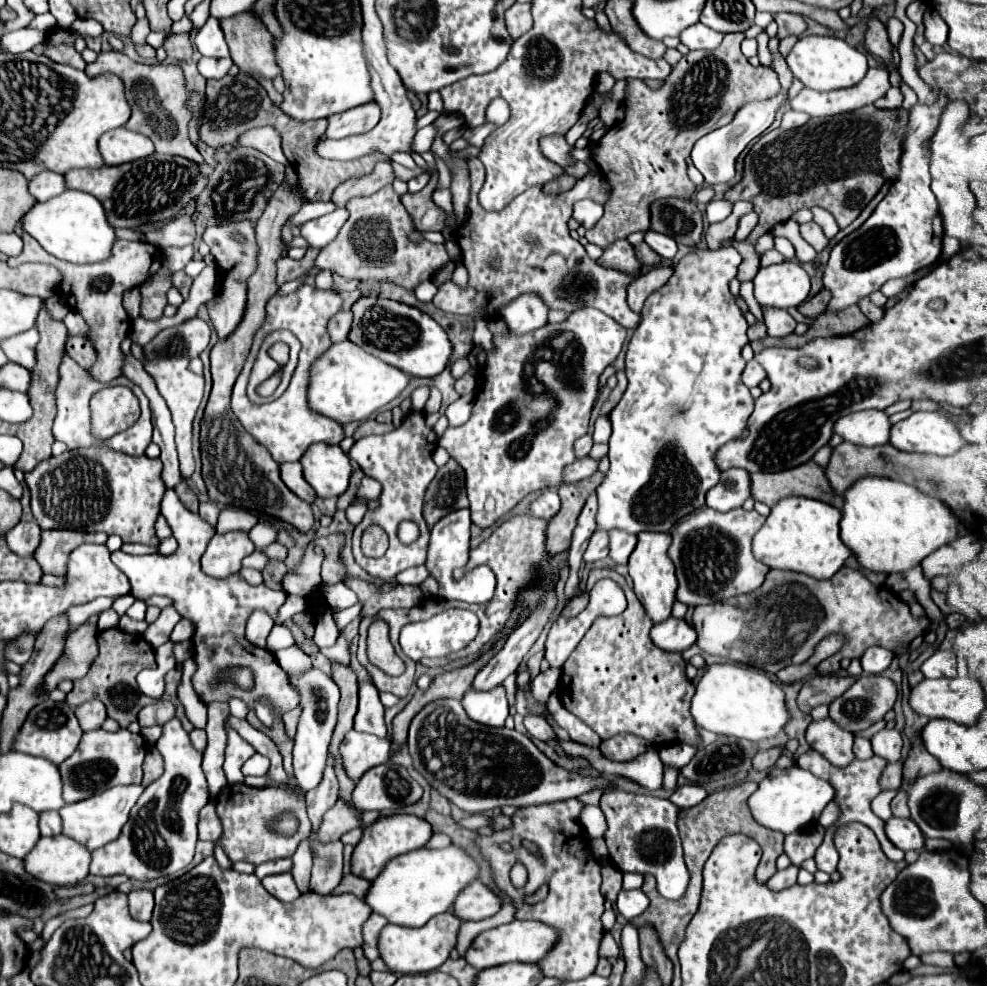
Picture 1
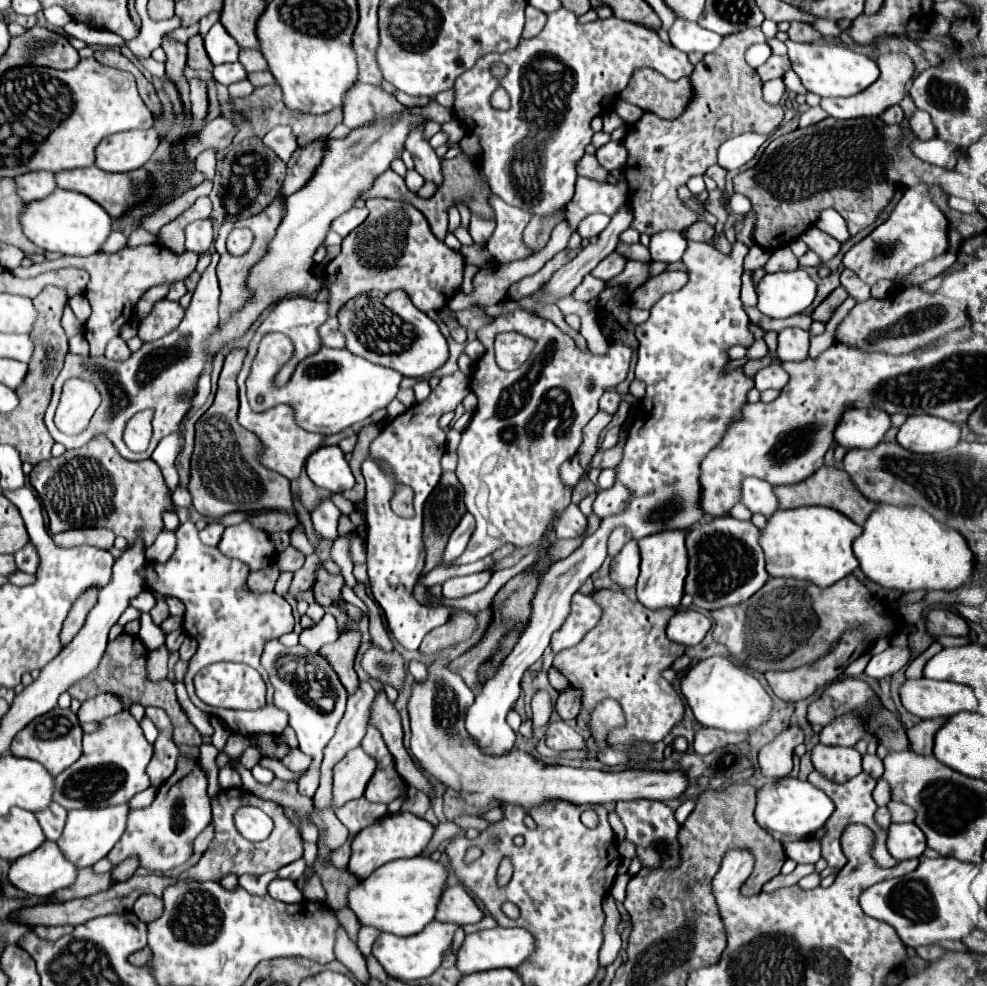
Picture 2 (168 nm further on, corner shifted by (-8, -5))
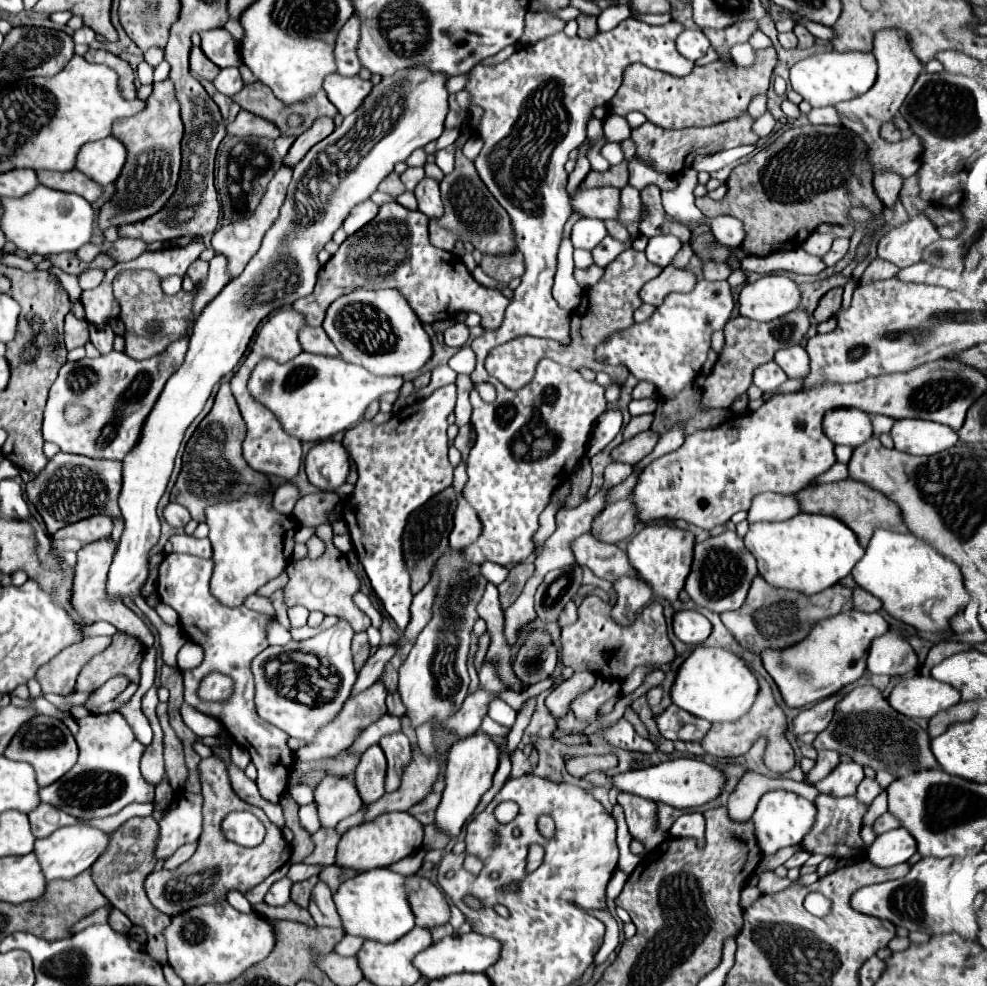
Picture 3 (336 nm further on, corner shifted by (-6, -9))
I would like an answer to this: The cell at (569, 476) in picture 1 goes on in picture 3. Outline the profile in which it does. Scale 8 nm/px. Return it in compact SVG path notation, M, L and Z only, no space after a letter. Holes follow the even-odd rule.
M655 431L639 433L633 439L623 441L617 449L613 449L613 459L635 465L635 463L639 463L643 457L647 457L653 451L657 441L659 441L659 435Z

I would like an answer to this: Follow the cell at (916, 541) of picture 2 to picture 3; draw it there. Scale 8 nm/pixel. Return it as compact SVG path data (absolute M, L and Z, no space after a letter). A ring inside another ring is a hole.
M877 529L851 577L861 589L881 601L881 609L889 617L925 633L945 633L951 617L961 613L971 601L959 567L911 533Z

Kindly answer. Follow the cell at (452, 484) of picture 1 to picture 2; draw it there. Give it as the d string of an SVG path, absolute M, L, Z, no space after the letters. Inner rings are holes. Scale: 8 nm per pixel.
M447 471L425 501L423 541L427 549L427 559L423 573L441 563L447 537L455 529L455 525L459 525L463 513L467 511L463 497L463 485L459 485L459 479L453 471Z

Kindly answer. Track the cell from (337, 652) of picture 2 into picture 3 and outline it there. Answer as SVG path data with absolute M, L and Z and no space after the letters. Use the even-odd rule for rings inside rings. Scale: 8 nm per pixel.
M365 631L355 633L353 643L351 643L351 651L353 651L355 667L361 669L361 665L365 665L367 657L369 657L369 651L371 651L371 645L369 645L369 641L367 641L367 633L365 633Z

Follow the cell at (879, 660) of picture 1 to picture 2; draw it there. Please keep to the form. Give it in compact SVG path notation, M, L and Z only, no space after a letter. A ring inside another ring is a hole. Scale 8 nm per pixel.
M889 647L885 649L883 653L875 655L867 669L865 669L865 675L871 677L871 679L883 679L887 675L893 675L897 673L903 665L909 663L909 657L911 657L911 651L909 649L901 649L901 647Z

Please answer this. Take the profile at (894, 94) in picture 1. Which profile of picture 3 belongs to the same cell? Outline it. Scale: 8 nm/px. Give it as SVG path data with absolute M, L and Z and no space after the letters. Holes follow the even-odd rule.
M889 121L889 123L885 123L885 125L881 127L881 137L883 137L885 141L889 141L889 143L897 143L897 141L901 141L901 131Z

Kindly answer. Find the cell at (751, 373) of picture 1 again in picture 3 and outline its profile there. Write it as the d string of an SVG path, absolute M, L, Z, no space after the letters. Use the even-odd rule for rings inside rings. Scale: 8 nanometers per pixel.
M769 361L761 367L755 369L753 373L753 383L761 389L761 391L773 391L777 389L783 381L787 381L787 375L781 371L781 367L775 361Z

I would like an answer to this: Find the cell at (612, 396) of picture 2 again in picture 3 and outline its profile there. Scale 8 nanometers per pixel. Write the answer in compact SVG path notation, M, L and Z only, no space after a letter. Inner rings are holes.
M605 411L599 419L597 419L597 425L593 429L593 435L591 435L591 441L589 441L589 449L587 449L587 457L593 457L597 455L603 447L607 447L615 435L621 431L621 413L619 411Z

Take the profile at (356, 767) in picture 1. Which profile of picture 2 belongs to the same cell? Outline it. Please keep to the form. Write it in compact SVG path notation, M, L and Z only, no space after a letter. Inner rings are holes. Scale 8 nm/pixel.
M361 745L351 749L333 769L333 807L363 797L375 769L377 761Z

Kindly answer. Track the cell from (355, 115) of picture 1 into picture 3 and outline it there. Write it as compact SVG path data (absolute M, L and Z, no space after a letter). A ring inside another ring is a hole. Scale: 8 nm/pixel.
M331 73L323 81L323 89L329 101L337 107L341 115L351 115L371 93L371 87L371 81L365 81L361 77L343 77L339 73Z

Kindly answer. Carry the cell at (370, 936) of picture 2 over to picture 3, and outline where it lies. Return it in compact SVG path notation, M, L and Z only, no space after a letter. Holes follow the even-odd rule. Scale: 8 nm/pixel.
M345 935L345 937L341 939L341 943L335 945L333 951L335 951L337 955L343 955L343 957L355 957L357 951L361 949L361 945L363 945L363 939L361 939L361 937Z

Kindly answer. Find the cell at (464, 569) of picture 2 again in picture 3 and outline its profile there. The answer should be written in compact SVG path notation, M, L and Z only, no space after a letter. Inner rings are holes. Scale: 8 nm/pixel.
M483 563L481 569L483 569L483 575L485 575L493 585L503 583L503 581L507 579L507 575L509 575L509 569L507 569L507 567L501 567L501 565L497 565L497 563Z

